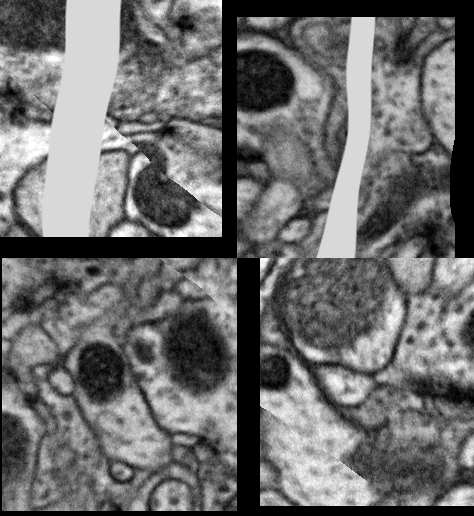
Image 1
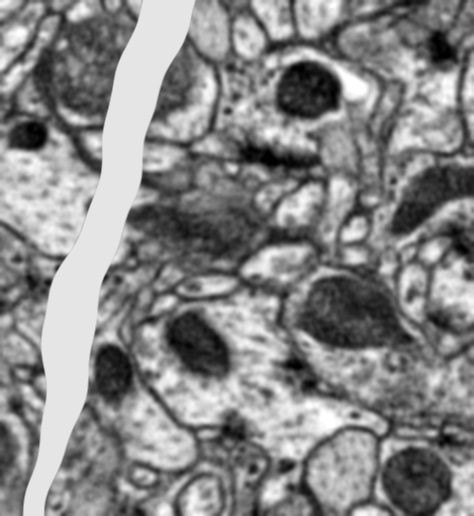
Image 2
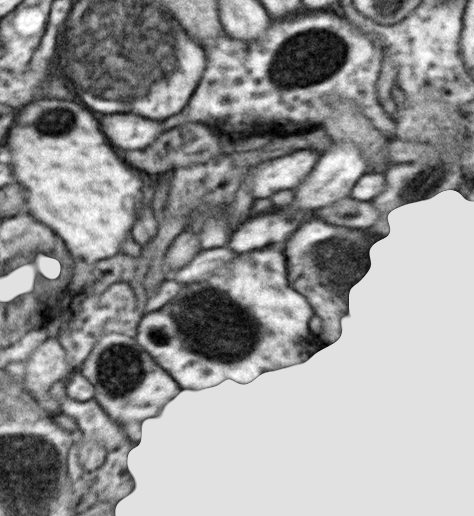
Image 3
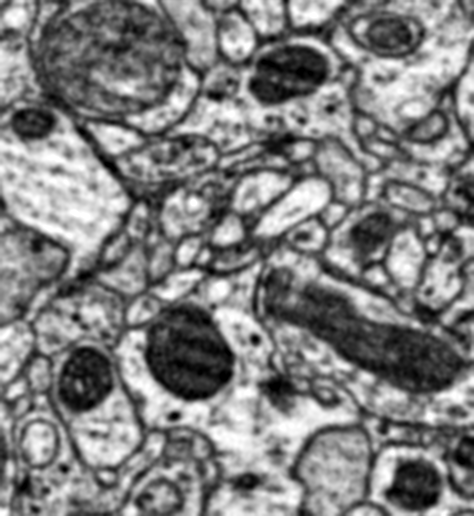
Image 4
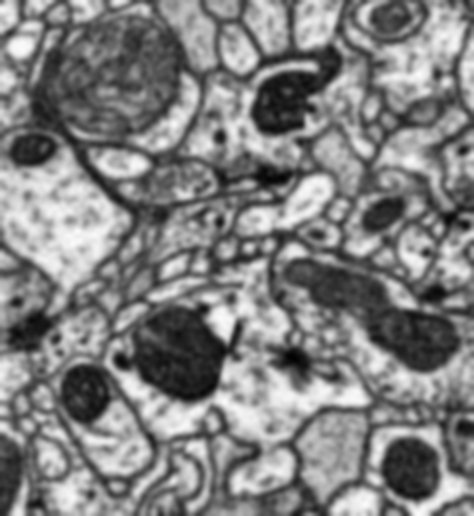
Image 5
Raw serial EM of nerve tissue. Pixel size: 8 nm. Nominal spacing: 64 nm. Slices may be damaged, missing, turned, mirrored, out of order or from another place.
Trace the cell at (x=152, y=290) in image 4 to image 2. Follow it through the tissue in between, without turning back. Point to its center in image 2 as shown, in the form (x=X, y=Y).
(x=217, y=286)

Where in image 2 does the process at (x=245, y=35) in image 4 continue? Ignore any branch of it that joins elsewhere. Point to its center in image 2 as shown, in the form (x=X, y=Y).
(x=248, y=39)

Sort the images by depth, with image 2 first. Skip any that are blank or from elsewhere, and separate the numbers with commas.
2, 1, 3, 5, 4

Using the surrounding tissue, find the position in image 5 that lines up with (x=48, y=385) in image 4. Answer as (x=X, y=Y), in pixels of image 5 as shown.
(x=50, y=405)

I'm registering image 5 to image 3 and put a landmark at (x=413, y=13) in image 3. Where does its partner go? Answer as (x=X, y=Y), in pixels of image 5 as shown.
(x=415, y=30)

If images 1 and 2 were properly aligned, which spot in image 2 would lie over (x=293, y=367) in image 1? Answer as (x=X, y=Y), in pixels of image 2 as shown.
(x=51, y=131)

